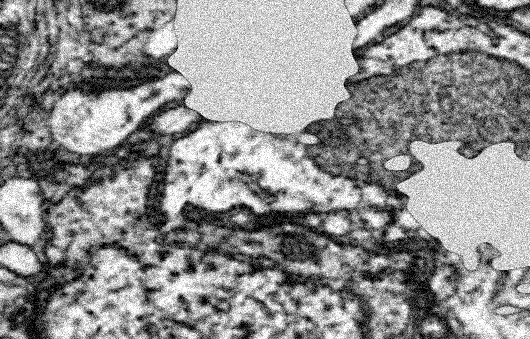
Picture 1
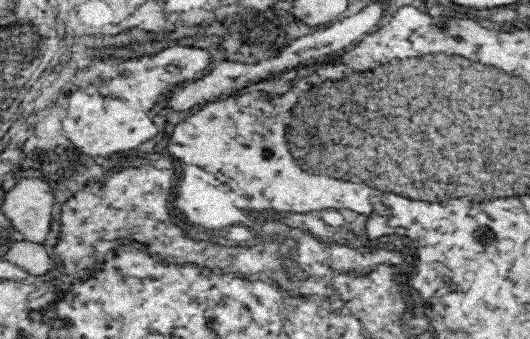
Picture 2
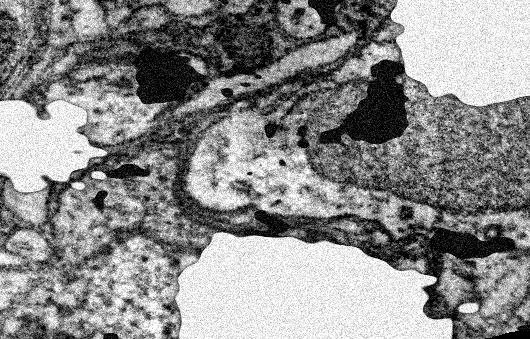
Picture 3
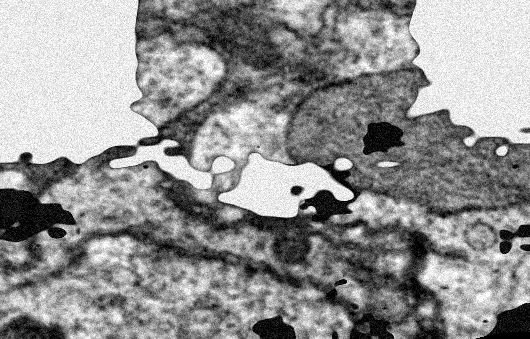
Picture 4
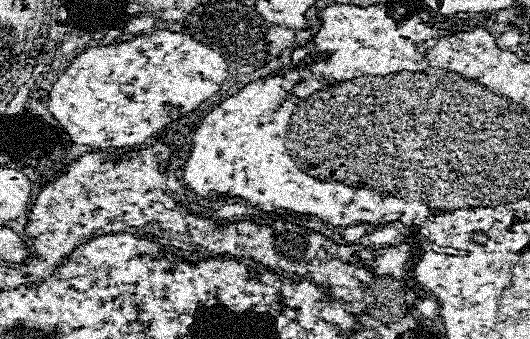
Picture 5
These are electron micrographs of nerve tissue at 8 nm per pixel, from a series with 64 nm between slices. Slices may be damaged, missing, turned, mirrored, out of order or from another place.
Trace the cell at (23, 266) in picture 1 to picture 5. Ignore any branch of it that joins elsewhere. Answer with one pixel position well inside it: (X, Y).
(4, 241)

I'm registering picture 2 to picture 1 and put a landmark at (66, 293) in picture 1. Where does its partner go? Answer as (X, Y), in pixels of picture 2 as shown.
(83, 293)

